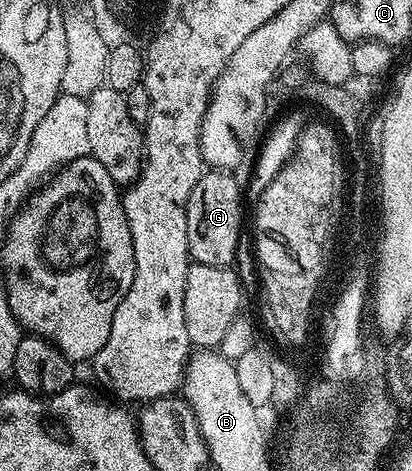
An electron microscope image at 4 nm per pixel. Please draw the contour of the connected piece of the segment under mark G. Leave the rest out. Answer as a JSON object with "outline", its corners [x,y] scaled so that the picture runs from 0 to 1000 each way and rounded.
{"outline":[[[515,357],[495,363],[468,397],[454,433],[454,497],[459,541],[478,563],[507,567],[561,567],[580,537],[580,501],[590,495],[592,403],[580,403],[580,384],[561,363]]]}

